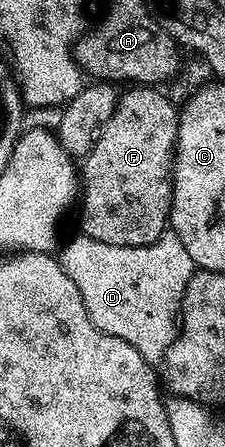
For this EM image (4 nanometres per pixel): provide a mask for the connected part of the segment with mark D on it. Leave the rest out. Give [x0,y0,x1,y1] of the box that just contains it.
[59,234,195,365]

